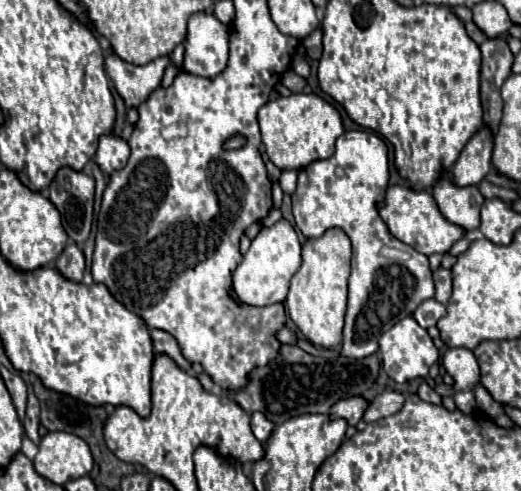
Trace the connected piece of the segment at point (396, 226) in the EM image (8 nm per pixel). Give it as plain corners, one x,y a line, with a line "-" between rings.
400,185
388,187
384,205
378,209
378,213
380,213
382,221
388,225
388,231
396,239
400,239
402,243
414,247
416,251
420,251
424,255
448,253
450,247
464,235
462,227
458,227
442,217
434,197
428,195
428,191
414,191
410,187
400,187

